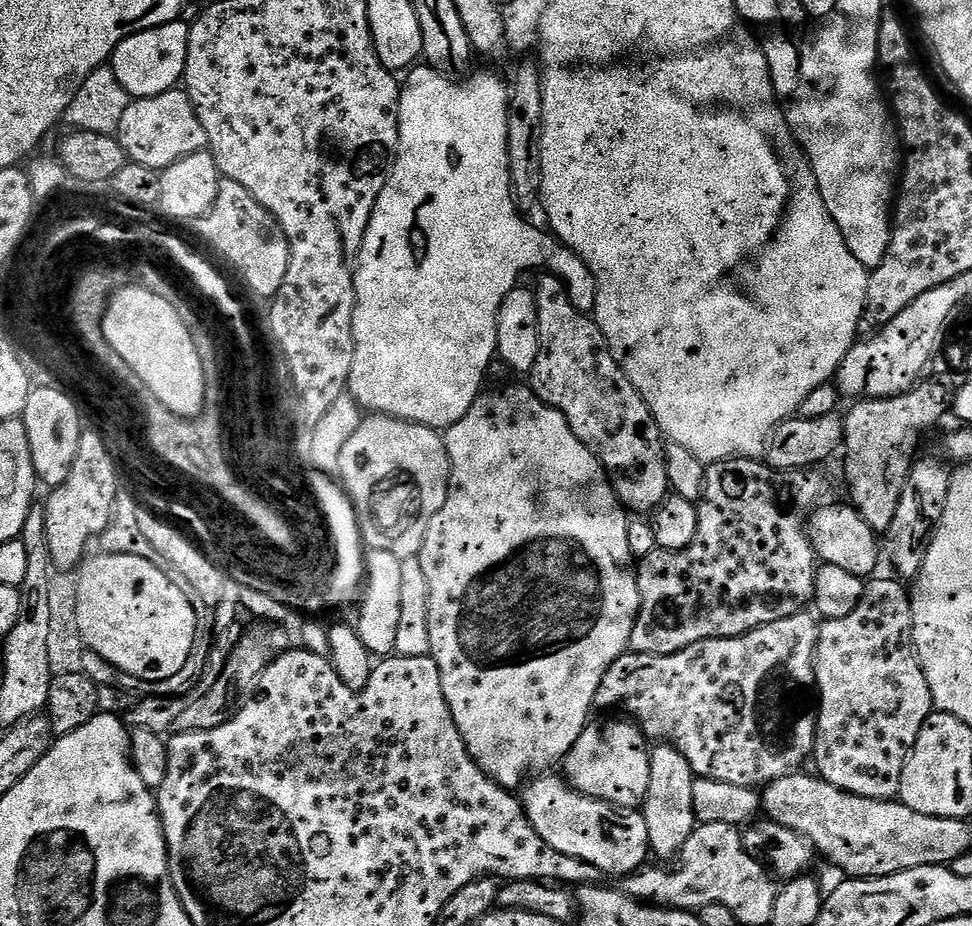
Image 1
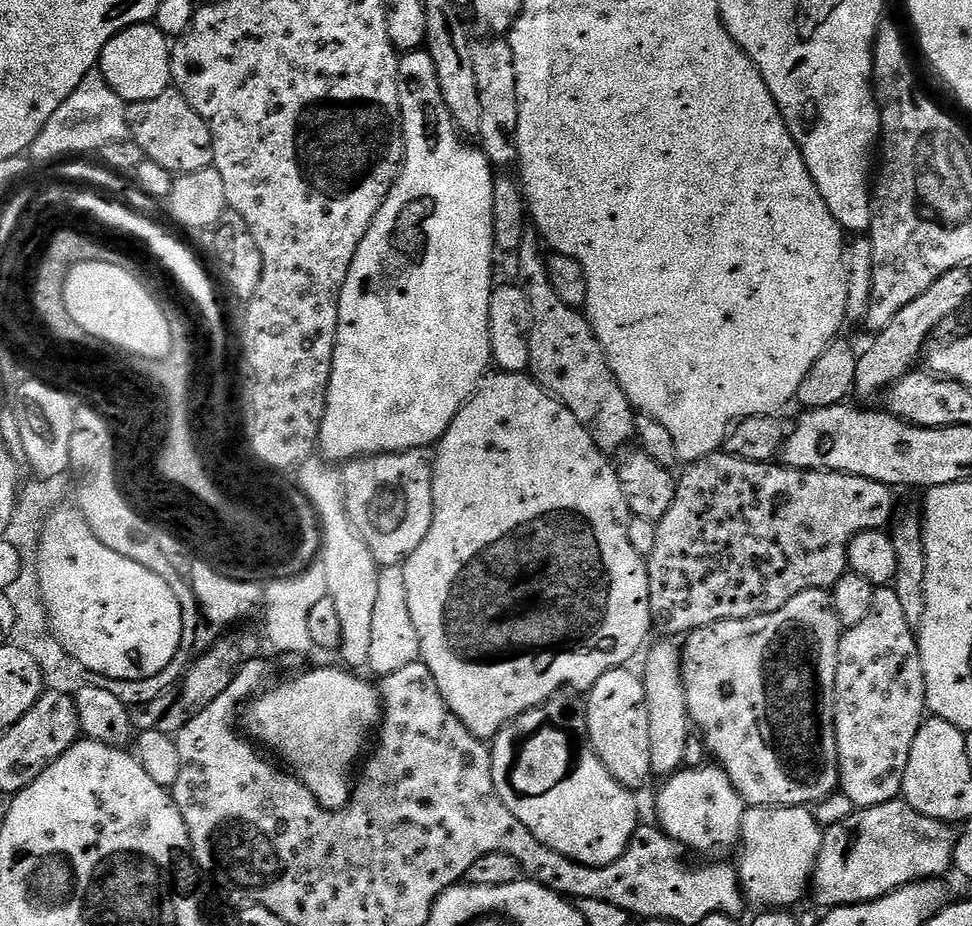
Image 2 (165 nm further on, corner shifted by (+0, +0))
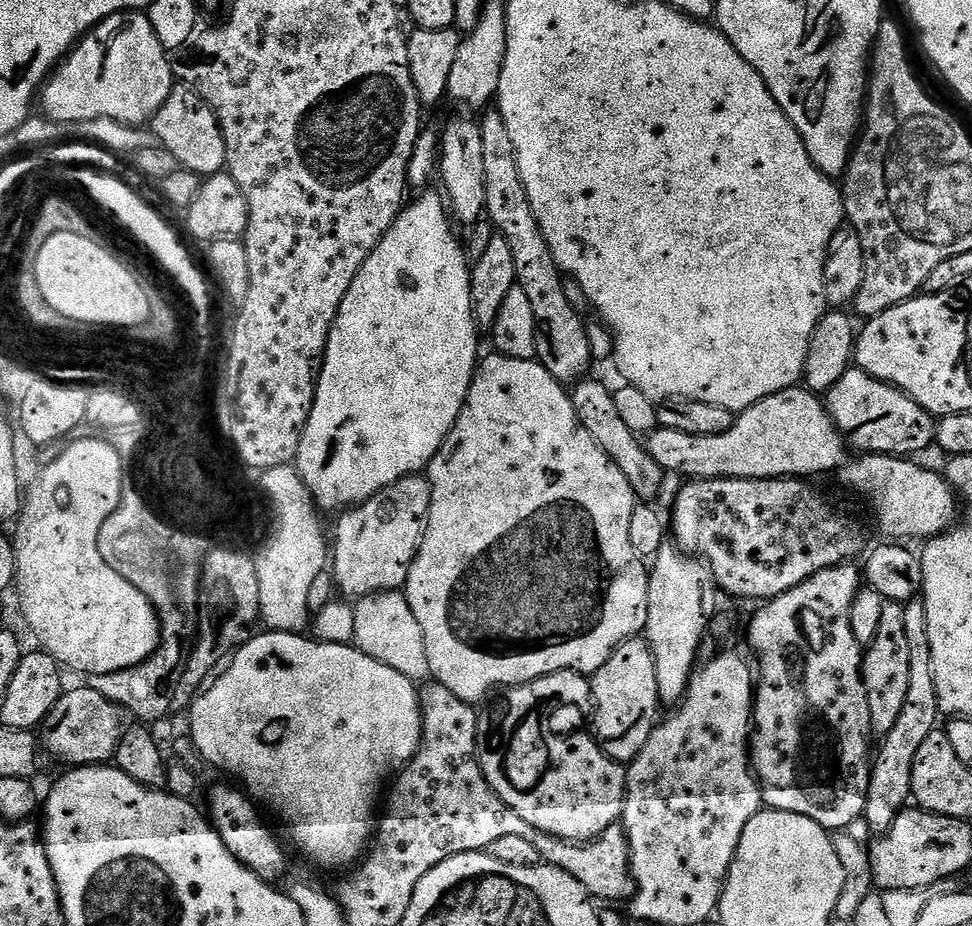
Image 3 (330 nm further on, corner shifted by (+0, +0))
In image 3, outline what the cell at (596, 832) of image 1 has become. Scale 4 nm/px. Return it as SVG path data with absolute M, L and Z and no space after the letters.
M555 672L537 680L531 680L529 684L517 684L509 687L504 694L505 696L501 700L494 701L485 712L481 711L476 722L476 756L480 760L480 765L484 771L485 778L488 780L488 785L500 795L502 802L506 802L506 806L513 808L518 815L526 818L526 822L530 822L530 826L542 830L547 836L557 836L563 840L574 840L577 842L595 840L597 836L602 834L602 830L606 830L612 824L617 823L624 815L626 772L621 765L617 764L615 760L611 760L600 749L599 744L596 743L595 735L588 733L587 736L580 729L584 724L584 716L580 713L580 708L589 707L592 699L592 686L589 677L578 672Z

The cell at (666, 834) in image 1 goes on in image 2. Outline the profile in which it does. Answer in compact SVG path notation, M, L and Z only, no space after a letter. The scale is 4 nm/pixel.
M664 638L661 641L661 644L653 643L647 649L648 657L647 652L643 657L642 679L650 710L650 766L657 777L667 778L685 767L688 735L694 732L694 725L692 717L688 715L684 672L680 668L681 649L677 645L675 648L671 639Z

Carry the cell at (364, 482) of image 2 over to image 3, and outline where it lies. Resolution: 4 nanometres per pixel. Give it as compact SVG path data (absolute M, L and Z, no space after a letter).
M423 475L407 476L394 482L365 500L359 506L353 506L343 513L336 524L336 546L330 552L330 571L335 579L337 589L345 592L345 597L361 598L373 596L376 592L394 592L403 589L408 581L408 567L416 557L416 549L424 537L424 526L428 523L432 487Z

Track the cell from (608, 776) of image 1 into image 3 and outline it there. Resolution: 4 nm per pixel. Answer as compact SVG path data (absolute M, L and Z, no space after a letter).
M633 638L627 640L625 644L620 644L618 650L610 654L606 666L591 673L590 683L592 686L591 703L594 708L596 704L596 729L594 729L596 743L611 760L615 760L621 766L627 765L639 754L642 746L646 746L650 734L658 723L656 711L661 711L662 708L658 694L658 678L654 674L654 654L650 650L647 639Z

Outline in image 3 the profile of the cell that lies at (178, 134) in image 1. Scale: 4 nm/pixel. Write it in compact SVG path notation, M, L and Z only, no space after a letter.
M176 86L166 102L150 121L150 131L156 136L156 143L174 154L179 167L198 174L201 178L217 176L226 168L226 142L214 110L194 89Z

